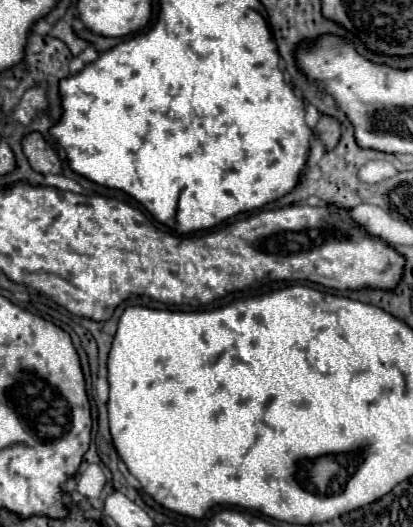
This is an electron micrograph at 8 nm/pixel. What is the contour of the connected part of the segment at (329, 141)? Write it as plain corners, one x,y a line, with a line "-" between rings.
320,116
320,120
318,120
318,124
316,124
314,130
316,130
322,146
324,146
326,150
334,150
334,146
336,146
338,140
340,140
340,126
338,126
338,122
336,122
334,118

